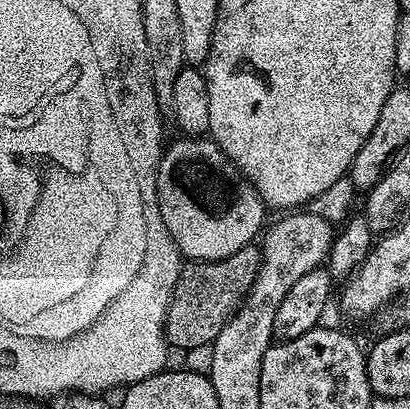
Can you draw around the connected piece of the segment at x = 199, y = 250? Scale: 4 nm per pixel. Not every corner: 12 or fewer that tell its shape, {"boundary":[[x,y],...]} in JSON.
{"boundary":[[210,139],[159,159],[161,219],[184,258],[264,232],[265,206]]}

